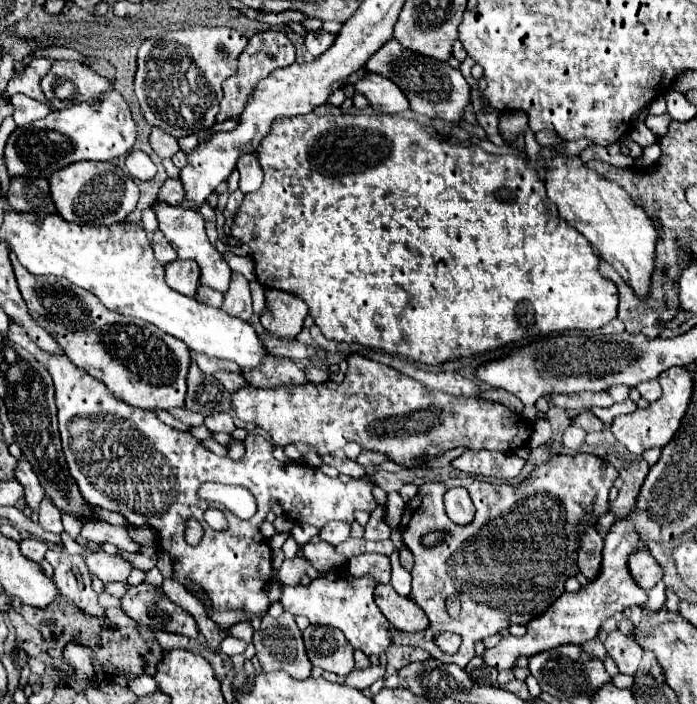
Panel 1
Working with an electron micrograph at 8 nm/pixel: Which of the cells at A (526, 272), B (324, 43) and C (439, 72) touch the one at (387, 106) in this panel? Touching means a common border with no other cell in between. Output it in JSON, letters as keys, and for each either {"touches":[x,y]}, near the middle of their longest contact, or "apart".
{"A":{"touches":[387,114]},"B":"apart","C":{"touches":[396,85]}}

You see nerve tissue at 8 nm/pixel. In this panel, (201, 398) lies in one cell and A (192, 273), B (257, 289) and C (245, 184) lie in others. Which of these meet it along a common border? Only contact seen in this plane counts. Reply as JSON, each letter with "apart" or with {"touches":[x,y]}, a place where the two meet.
{"A":"apart","B":"apart","C":"apart"}

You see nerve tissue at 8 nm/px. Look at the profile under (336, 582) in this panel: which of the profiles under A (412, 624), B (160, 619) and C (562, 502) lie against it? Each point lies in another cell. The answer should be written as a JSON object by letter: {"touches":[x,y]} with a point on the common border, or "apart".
{"A":{"touches":[380,608]},"B":"apart","C":{"touches":[389,636]}}

